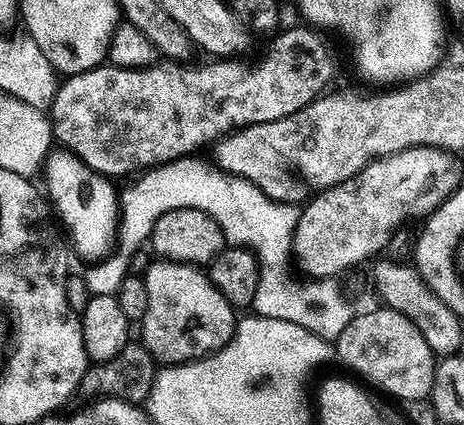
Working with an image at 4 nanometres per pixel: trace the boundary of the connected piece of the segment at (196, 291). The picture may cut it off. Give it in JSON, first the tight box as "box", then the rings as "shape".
{"box":[140,261,236,363],"shape":[[[151,261],[145,272],[148,312],[144,312],[140,342],[155,363],[195,362],[230,343],[236,325],[235,307],[220,296],[205,269],[188,262]]]}

